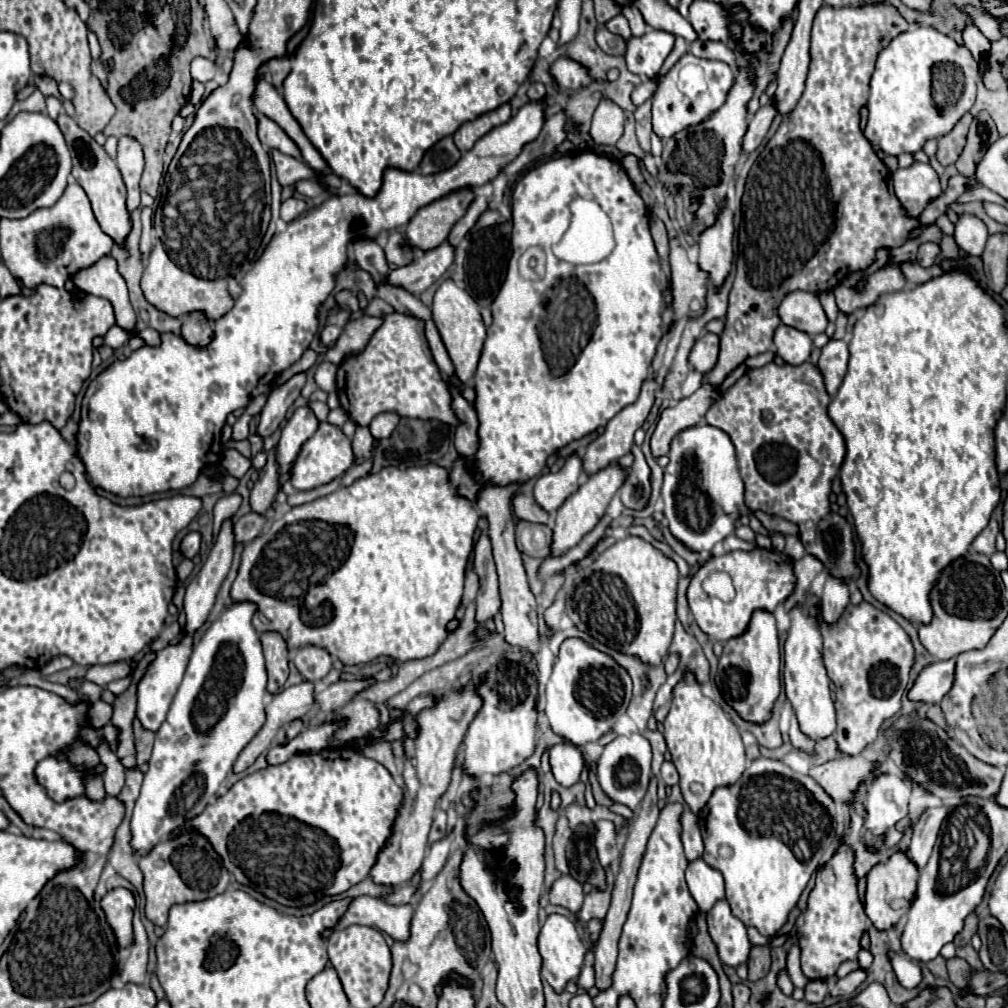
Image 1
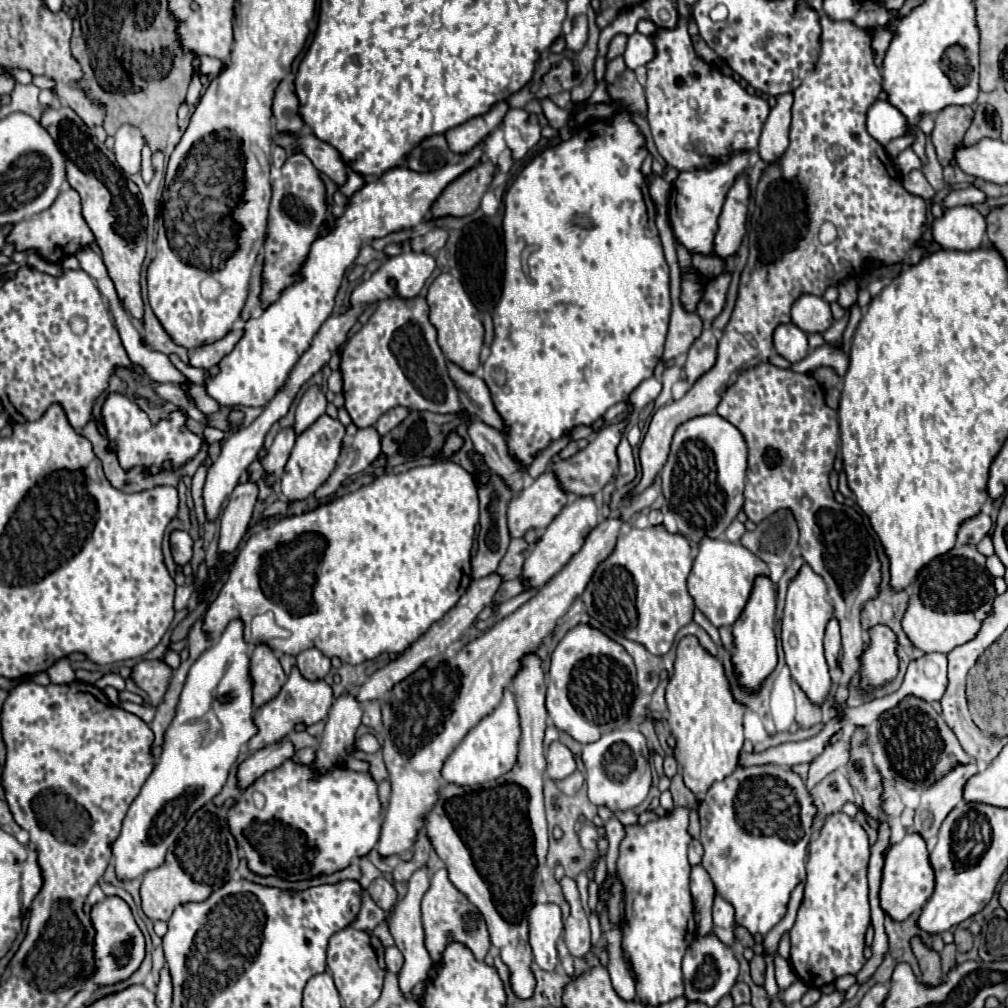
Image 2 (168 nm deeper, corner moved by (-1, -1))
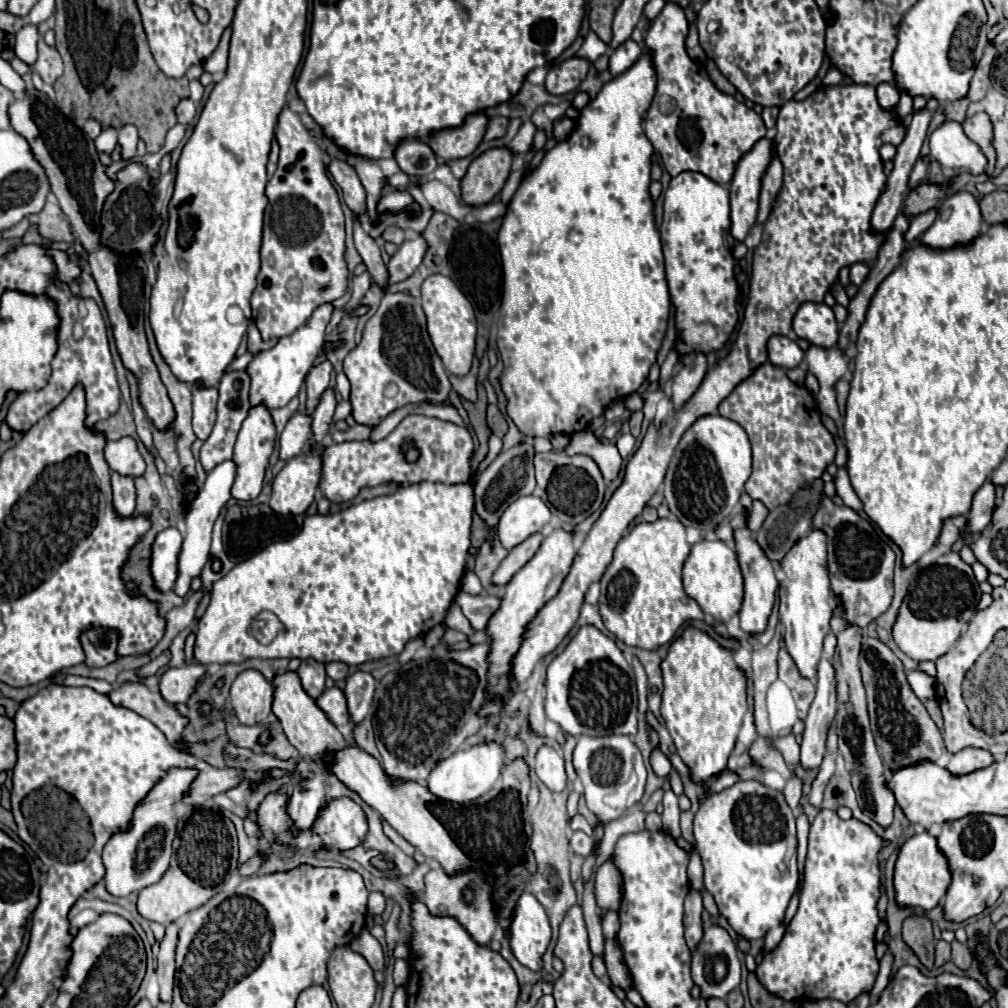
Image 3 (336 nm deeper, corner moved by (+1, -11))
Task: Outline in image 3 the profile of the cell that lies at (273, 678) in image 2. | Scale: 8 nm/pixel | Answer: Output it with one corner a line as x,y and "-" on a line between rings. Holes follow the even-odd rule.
254,669
242,671
230,687
230,709
242,725
264,723
272,713
274,687

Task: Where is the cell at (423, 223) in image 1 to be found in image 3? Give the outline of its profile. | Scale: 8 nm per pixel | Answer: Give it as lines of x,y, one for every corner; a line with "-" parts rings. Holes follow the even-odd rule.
506,147
488,149
476,157
462,179
462,199
468,205
484,205
492,201
504,187
512,161
514,153

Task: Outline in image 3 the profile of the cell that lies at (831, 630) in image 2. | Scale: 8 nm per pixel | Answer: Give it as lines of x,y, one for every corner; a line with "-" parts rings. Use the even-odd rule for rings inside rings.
822,659
818,663
816,675
816,697
810,705
806,727
800,743
800,765
806,771
818,769
826,753
826,735
834,723
836,715
836,679
830,661

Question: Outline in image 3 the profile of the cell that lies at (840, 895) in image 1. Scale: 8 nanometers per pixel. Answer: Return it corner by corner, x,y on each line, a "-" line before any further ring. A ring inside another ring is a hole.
822,809
816,819
812,821
810,825
810,835
808,835
808,855
806,855
806,867
804,867
804,887
802,887
802,893
800,893
800,905
798,905
798,911
796,915
792,917
792,921
788,923
786,927
786,933
782,937
782,941
778,943
776,949
768,951
768,955
764,955
762,963
758,965
756,969
756,975
758,975
758,981
764,985
764,989
784,1001
814,1001
814,999
836,999
836,1001
842,1001
842,1003
852,1003
858,995
862,993
870,993
872,987
874,987
874,981
876,981
876,975
878,975
878,957
876,957
876,941
874,941
874,935
876,935
876,927
880,923
880,917
878,917
878,899
880,899
880,851
888,845
888,841
884,841
882,837
878,837
872,827
868,827
866,823
858,821
858,819
840,819
836,815
836,811
832,809

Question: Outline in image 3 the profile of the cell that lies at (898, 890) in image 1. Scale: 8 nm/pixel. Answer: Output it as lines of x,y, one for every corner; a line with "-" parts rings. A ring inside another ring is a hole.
930,833
912,835
900,847
896,869
894,869
894,889
896,889
898,905
920,907
924,911
930,911
946,895
948,885
950,885
950,867
946,855
938,849
936,837

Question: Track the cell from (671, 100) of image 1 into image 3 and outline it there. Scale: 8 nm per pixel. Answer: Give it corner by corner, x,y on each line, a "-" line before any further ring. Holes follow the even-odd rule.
668,1
654,19
646,37
646,49
652,51
654,57
658,87
646,113
644,131
672,177
682,171
700,171
712,181
728,187
736,163
766,135
766,127
754,109
736,101
732,95
718,91
706,69
694,65
686,53
686,35
688,19
684,9

